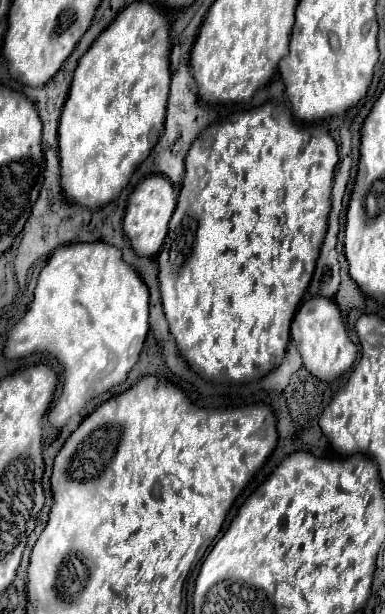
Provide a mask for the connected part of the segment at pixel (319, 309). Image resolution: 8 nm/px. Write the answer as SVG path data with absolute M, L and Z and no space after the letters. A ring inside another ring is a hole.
M312 296L312 298L304 300L290 326L290 336L302 356L304 368L326 382L332 382L332 380L340 378L342 374L346 374L352 368L356 354L358 354L356 346L352 344L352 340L346 334L342 314L332 298Z

